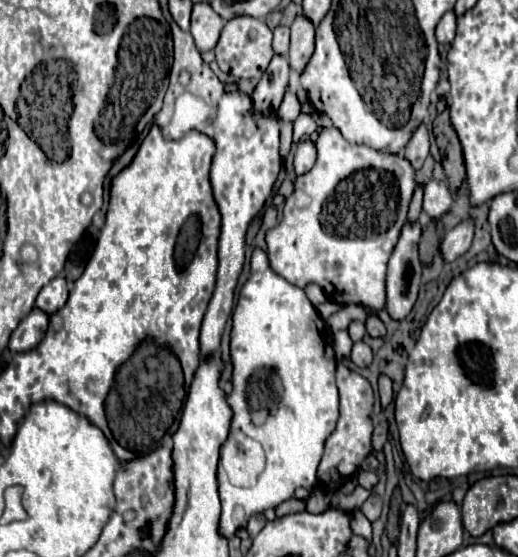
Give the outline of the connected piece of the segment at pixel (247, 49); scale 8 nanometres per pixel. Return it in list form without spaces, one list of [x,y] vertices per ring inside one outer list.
[[[250,16],[232,18],[230,22],[226,22],[214,52],[216,52],[216,62],[218,62],[220,70],[234,74],[236,78],[260,80],[260,76],[264,74],[266,66],[270,64],[270,60],[274,56],[272,30],[258,18],[250,18]]]

